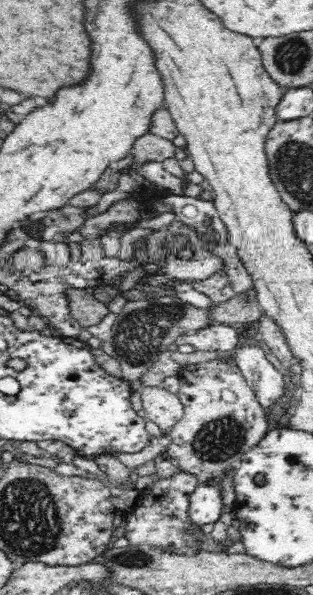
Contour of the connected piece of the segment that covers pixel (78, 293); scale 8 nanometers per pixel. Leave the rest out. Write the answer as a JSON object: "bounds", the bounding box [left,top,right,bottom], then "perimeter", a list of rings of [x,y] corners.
{"bounds":[65,287,110,328],"perimeter":[[[67,287],[65,295],[71,315],[82,328],[100,323],[110,313],[107,304],[95,299],[88,288]]]}

